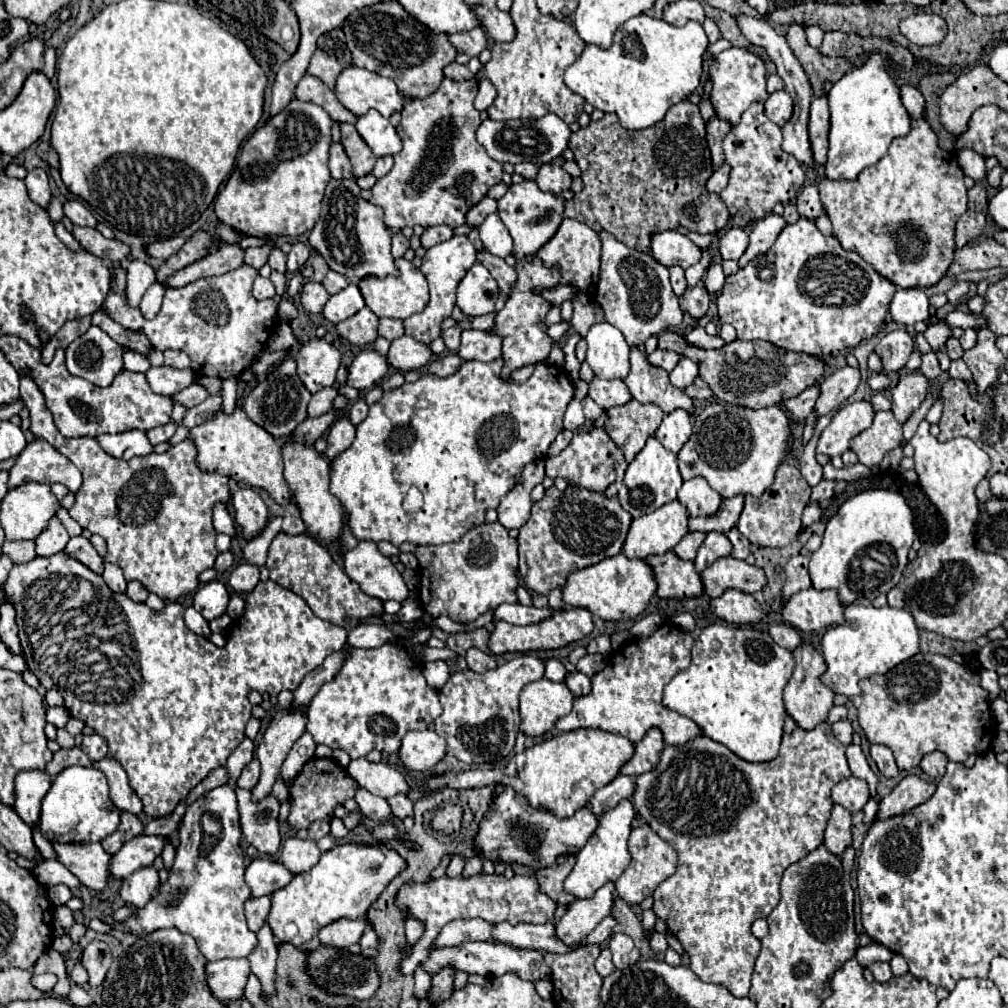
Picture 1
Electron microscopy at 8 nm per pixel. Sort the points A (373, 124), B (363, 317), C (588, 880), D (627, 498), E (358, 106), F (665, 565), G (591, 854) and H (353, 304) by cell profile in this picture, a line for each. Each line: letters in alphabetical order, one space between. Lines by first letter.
A
B
C G
D
E
F
H

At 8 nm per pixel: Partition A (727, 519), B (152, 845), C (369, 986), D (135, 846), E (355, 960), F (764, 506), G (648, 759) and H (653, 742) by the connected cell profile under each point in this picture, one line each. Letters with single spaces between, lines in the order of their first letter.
A
B D
C E
F
G H

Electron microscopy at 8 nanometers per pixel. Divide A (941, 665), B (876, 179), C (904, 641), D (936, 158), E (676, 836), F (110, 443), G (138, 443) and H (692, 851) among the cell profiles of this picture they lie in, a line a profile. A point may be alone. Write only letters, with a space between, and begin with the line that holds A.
A
B D
C
E H
F G

